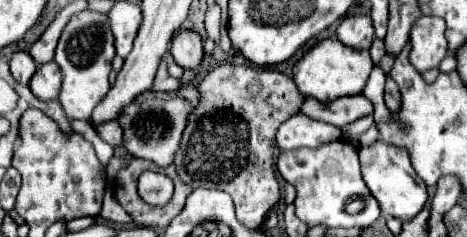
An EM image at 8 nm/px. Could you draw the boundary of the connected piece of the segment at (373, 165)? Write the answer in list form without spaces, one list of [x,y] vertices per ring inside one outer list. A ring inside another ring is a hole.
[[[375,141],[369,147],[359,149],[359,161],[361,161],[361,175],[371,191],[371,195],[377,199],[379,209],[383,215],[391,215],[397,219],[409,219],[415,217],[425,201],[427,201],[427,187],[421,181],[421,177],[413,171],[411,159],[403,149],[393,149],[393,145],[387,145],[383,141]]]

